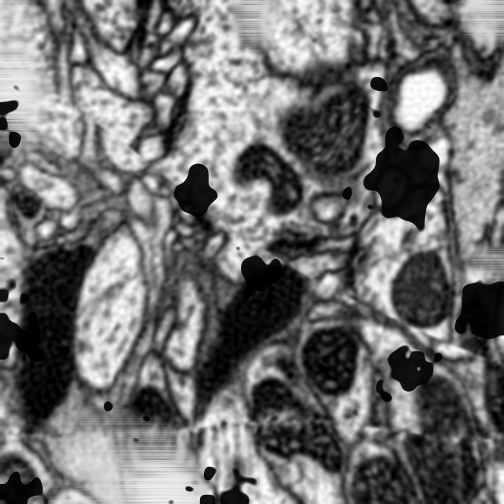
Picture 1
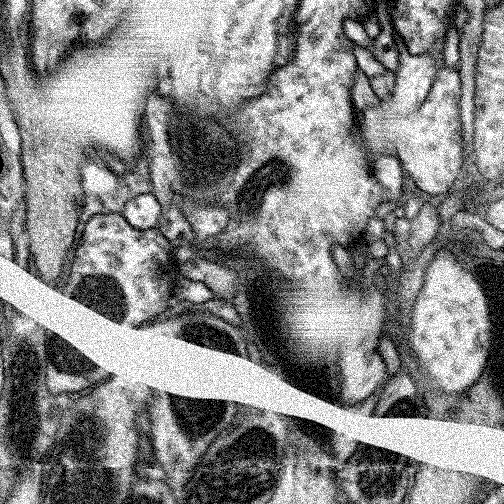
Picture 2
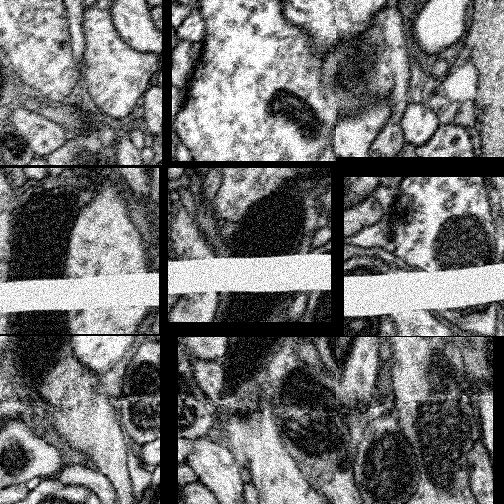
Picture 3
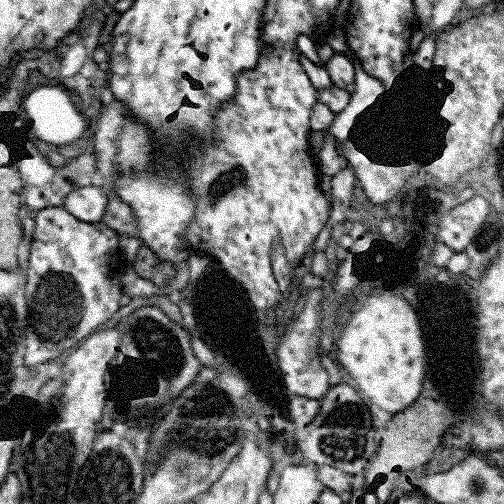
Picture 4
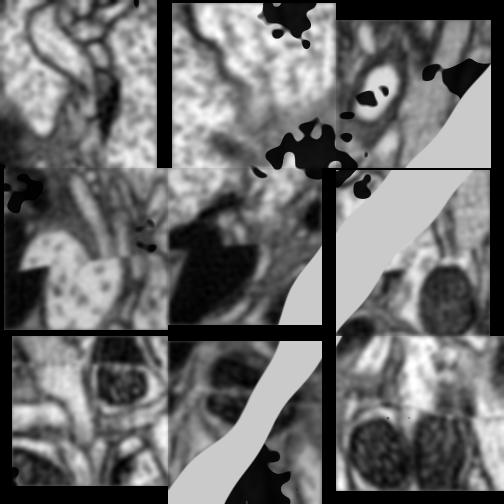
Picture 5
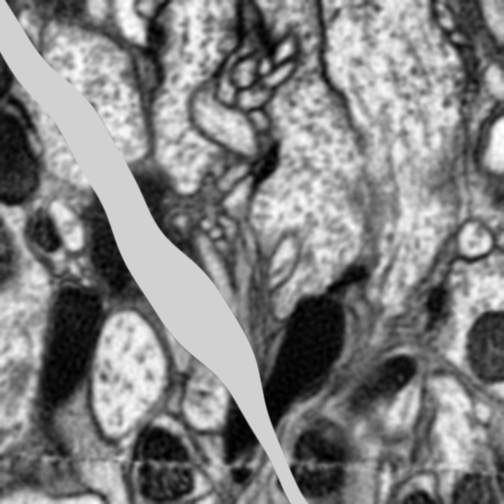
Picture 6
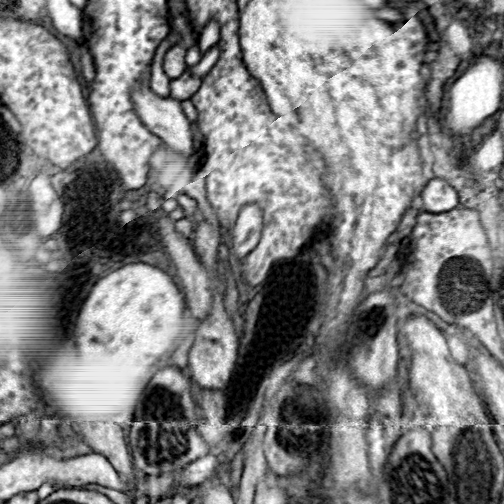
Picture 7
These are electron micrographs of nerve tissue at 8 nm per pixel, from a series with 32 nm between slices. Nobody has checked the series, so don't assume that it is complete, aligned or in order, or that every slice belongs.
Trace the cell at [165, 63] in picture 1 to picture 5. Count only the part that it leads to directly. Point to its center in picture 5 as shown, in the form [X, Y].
[104, 15]

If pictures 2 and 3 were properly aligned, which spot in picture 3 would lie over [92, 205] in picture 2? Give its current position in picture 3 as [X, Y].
[465, 118]

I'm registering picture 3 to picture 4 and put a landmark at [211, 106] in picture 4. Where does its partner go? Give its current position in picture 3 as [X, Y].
[307, 34]

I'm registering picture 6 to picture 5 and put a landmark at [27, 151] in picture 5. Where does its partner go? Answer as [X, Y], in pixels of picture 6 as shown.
[165, 207]

